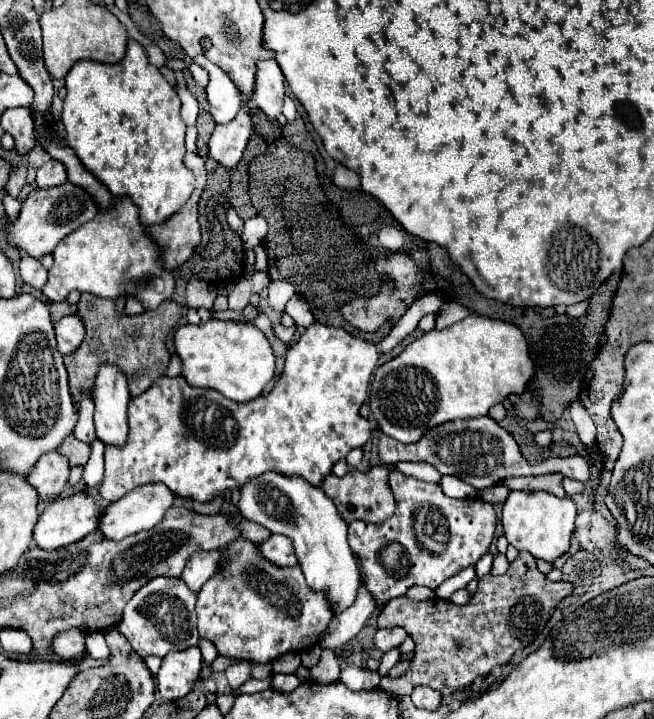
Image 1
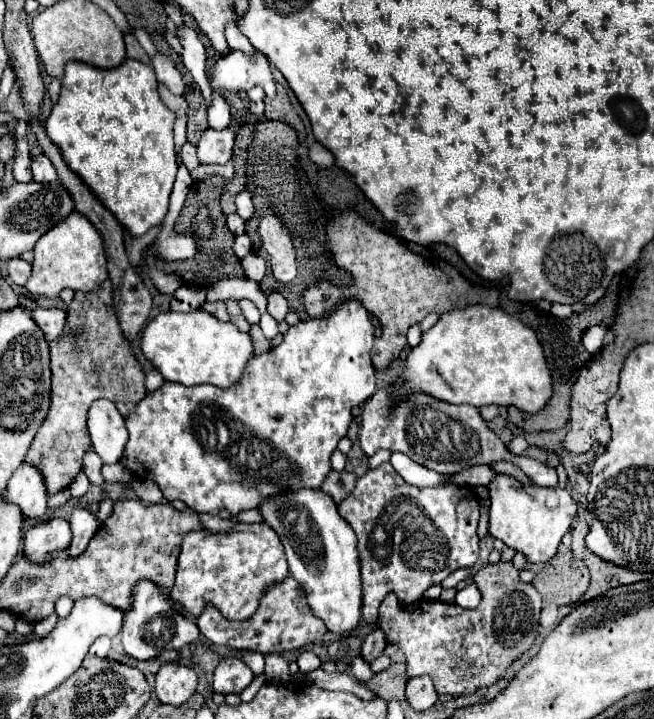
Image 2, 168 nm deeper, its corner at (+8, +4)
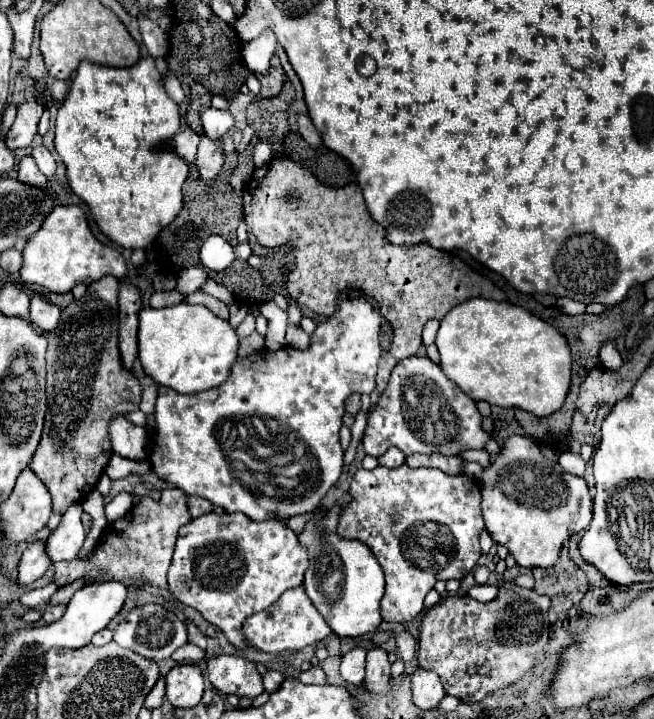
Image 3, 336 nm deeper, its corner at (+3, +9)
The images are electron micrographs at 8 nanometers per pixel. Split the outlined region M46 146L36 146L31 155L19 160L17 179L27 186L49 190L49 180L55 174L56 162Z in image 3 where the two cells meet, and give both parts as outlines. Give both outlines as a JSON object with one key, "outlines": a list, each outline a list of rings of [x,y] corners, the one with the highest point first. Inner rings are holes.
{"outlines":[[[[36,146],[31,152],[32,158],[34,158],[36,166],[40,173],[44,174],[48,178],[51,178],[55,174],[57,168],[54,157],[52,156],[52,151],[50,151],[46,146]]],[[[25,155],[19,160],[17,179],[27,186],[49,190],[49,180],[47,176],[40,173],[36,166],[34,158],[31,155]]]]}

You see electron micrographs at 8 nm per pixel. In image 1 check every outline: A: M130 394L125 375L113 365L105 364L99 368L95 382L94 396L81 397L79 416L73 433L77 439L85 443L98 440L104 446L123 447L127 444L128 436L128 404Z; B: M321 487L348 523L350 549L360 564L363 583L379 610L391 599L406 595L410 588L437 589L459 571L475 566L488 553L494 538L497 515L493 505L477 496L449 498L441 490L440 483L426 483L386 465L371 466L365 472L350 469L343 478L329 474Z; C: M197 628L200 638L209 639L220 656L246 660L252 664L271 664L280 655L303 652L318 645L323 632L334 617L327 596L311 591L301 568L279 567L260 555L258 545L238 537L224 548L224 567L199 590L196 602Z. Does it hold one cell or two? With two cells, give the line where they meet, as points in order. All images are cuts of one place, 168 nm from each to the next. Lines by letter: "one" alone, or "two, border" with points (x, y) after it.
A: two, border (92, 398), (93, 425), (97, 439)
B: two, border (389, 467), (386, 482), (393, 496), (394, 512), (377, 523), (360, 519), (348, 523)
C: one

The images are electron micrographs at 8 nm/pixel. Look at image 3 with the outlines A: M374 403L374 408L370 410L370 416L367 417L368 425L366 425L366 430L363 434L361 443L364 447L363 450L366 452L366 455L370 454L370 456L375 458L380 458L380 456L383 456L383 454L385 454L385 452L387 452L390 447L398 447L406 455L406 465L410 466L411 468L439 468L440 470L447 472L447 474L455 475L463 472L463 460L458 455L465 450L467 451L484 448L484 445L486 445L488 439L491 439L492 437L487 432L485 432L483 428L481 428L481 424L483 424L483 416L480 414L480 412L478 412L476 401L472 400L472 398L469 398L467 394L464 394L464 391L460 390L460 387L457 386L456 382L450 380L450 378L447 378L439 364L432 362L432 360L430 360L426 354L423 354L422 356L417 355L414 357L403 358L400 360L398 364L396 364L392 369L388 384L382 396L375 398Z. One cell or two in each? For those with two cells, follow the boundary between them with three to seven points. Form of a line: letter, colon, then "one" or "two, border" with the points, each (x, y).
A: two, border (457, 456), (455, 454), (440, 453), (436, 450), (433, 453), (411, 453), (406, 457)

